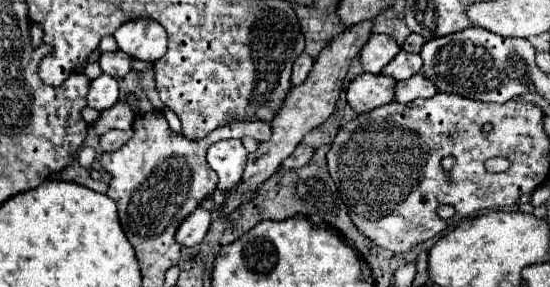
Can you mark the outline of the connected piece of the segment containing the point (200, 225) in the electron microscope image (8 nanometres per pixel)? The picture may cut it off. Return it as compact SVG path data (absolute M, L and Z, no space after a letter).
M197 207L177 229L175 239L183 247L193 247L203 241L207 235L207 229L211 225L211 213L205 213L201 207Z

